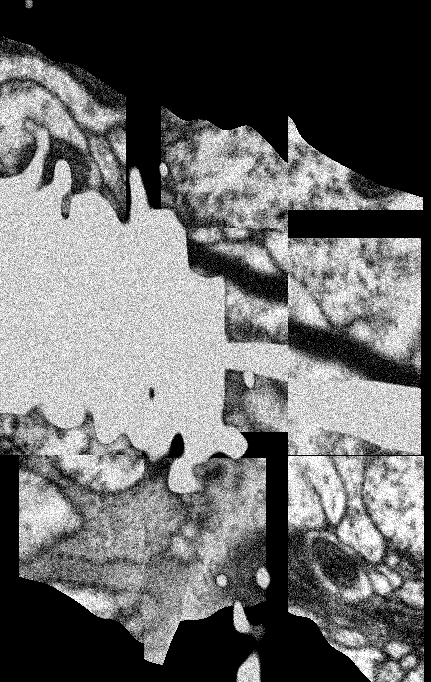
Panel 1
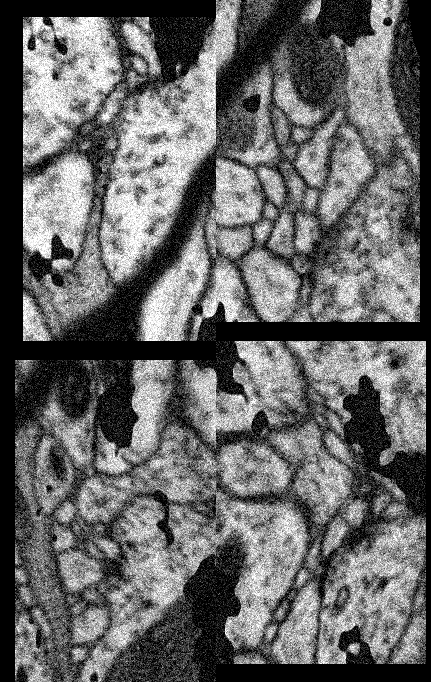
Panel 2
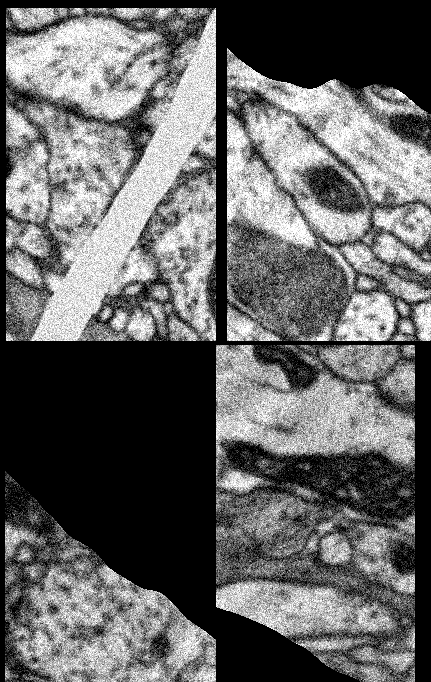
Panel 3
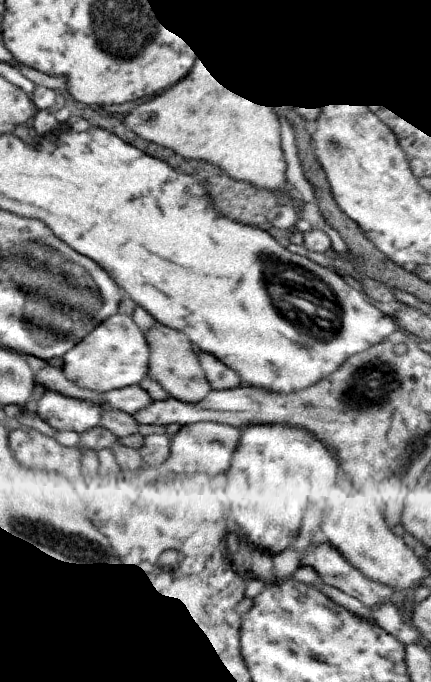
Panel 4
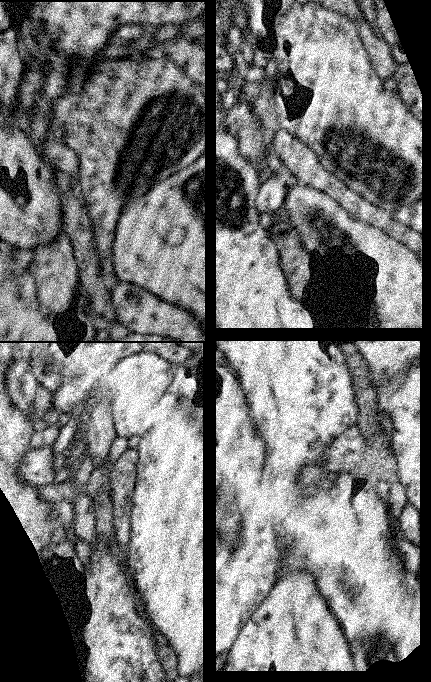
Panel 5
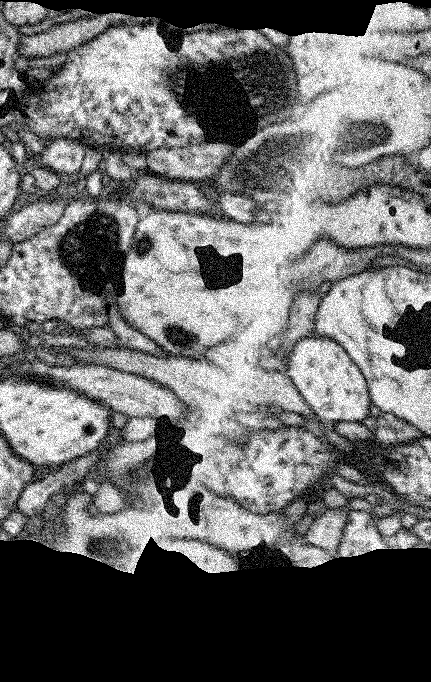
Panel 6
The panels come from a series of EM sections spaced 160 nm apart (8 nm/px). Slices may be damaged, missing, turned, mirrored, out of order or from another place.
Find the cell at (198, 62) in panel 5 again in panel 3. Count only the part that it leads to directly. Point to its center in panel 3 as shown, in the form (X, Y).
(390, 556)

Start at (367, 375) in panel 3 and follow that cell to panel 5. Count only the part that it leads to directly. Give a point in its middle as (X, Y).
(78, 225)

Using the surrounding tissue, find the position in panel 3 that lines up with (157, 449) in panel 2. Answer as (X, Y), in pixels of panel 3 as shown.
(45, 163)

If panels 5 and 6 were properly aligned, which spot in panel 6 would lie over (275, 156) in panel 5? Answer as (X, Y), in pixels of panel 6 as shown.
(193, 171)

